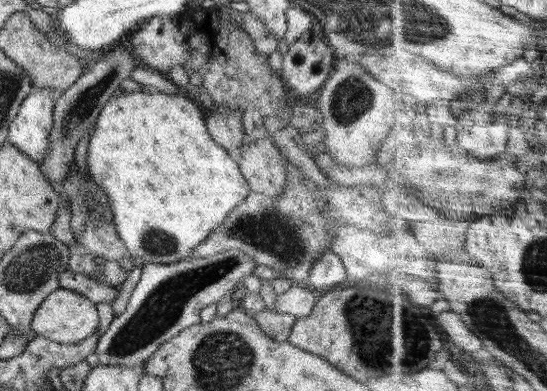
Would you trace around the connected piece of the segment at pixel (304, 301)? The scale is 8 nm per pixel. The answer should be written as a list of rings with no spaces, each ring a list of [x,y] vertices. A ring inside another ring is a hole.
[[[293,284],[291,288],[277,295],[275,311],[294,315],[297,318],[308,317],[316,303],[312,288]]]

